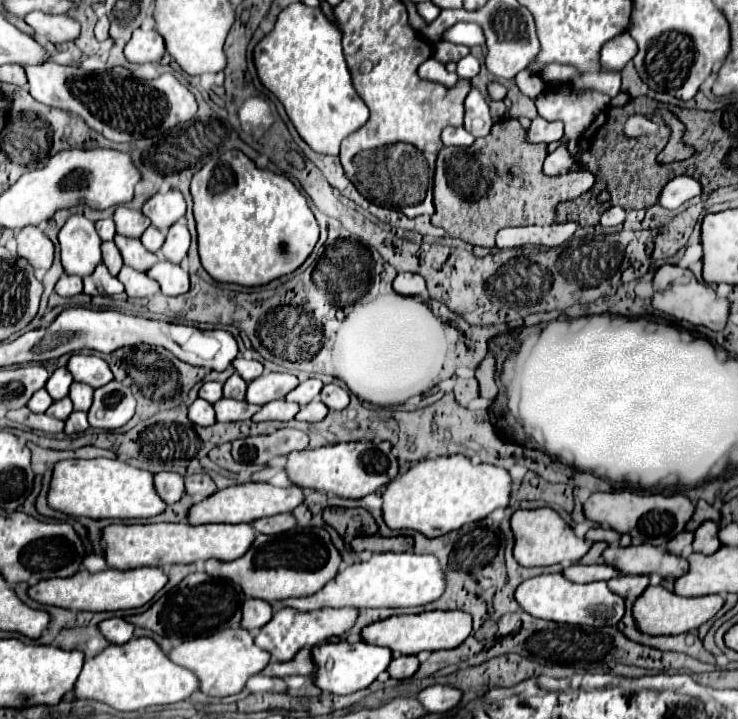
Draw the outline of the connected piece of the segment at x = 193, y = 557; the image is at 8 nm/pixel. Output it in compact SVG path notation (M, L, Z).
M185 522L179 524L113 524L103 528L101 540L105 546L105 562L115 570L129 570L141 566L171 566L171 564L191 564L197 560L217 558L217 560L235 560L247 546L251 546L255 530L251 524L203 524L191 526Z

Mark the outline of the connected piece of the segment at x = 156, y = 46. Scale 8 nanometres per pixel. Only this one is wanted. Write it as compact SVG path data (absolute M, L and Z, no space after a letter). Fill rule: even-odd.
M137 28L133 32L133 38L125 46L125 58L133 64L145 64L145 62L159 62L165 54L165 42L159 32L153 28Z

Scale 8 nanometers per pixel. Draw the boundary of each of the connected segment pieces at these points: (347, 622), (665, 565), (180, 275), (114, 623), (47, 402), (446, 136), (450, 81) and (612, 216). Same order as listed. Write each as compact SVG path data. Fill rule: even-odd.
M283 608L273 614L271 622L259 630L255 636L255 644L271 654L271 658L279 662L287 662L301 648L313 648L317 644L327 642L329 636L339 636L355 624L357 610L355 608L321 608L313 612L297 612L293 608Z
M627 546L607 548L603 552L607 564L617 568L621 574L659 574L661 578L679 578L687 572L687 560L675 554L667 554L665 548L655 546Z
M167 260L157 262L157 266L153 266L147 274L159 282L165 296L181 296L189 290L189 274L181 266Z
M109 618L97 624L99 632L107 638L107 642L111 644L123 644L129 642L133 636L133 626L129 622L125 622L123 618Z
M39 390L39 394L35 394L35 398L31 398L31 402L27 402L27 408L31 412L45 412L51 406L51 396L47 394L47 390Z
M447 126L443 132L441 132L441 140L445 146L469 146L471 140L475 140L471 134L467 134L463 130L463 126Z
M429 58L427 62L423 62L419 66L419 76L423 80L431 80L431 82L439 82L439 84L445 84L445 86L453 86L459 78L455 72L447 72L445 66L435 60L435 58Z
M619 206L615 208L609 208L603 216L601 216L601 226L617 226L617 224L623 224L627 218L627 212Z

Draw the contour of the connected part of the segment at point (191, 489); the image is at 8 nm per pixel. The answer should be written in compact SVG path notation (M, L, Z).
M193 474L185 478L185 494L189 494L193 500L203 500L211 496L217 490L215 482L207 474Z

